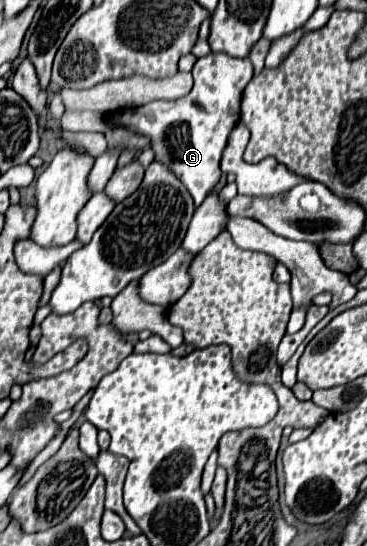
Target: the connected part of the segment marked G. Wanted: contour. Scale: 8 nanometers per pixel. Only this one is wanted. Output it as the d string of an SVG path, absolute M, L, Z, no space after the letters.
M210 53L196 61L192 69L194 87L186 97L176 101L150 101L140 107L124 107L106 119L112 127L132 129L138 135L150 137L154 159L168 167L190 191L194 203L200 205L220 181L220 159L228 137L240 119L240 97L252 79L252 63L248 59Z

